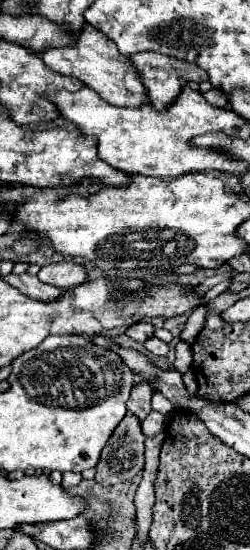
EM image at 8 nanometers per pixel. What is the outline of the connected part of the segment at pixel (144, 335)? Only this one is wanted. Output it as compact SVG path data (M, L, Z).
M143 320L141 324L129 328L129 330L127 330L127 336L131 336L133 340L137 340L137 342L143 344L143 342L147 342L149 338L153 338L153 332L155 332L155 326L153 326L149 320Z

